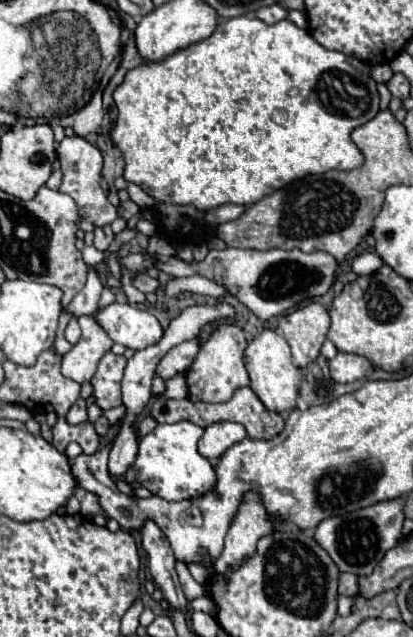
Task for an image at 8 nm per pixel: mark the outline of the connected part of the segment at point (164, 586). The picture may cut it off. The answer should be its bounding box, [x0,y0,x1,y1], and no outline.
[142,520,188,612]

